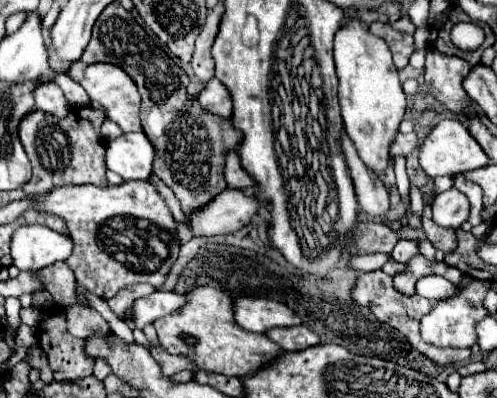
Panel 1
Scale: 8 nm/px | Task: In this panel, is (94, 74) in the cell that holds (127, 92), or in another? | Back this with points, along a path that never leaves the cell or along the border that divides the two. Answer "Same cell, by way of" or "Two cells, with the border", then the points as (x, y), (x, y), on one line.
Same cell, by way of (127, 89)

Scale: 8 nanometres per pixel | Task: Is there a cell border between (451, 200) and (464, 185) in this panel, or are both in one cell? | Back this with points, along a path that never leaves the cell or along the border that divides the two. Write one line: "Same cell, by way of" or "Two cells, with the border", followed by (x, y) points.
Two cells, with the border (454, 186), (455, 189), (458, 189), (459, 191), (461, 191), (461, 193), (464, 193), (469, 198), (470, 215), (468, 221)

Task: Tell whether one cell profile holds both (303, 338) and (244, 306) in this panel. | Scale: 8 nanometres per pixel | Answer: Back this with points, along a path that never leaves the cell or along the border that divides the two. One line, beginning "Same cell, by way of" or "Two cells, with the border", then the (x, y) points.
Two cells, with the border (267, 334), (270, 330), (276, 330), (276, 328), (294, 327), (302, 324)

